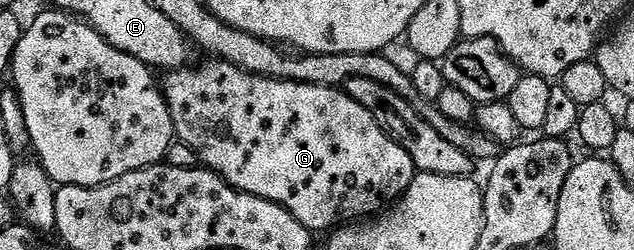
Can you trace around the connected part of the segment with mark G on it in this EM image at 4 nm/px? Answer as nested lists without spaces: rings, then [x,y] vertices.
[[[206,61],[208,62],[204,63],[203,66],[192,67],[193,65],[191,65],[189,68],[169,71],[165,75],[166,103],[172,112],[172,124],[177,141],[188,144],[188,148],[192,148],[192,152],[196,152],[199,163],[205,169],[213,170],[214,173],[219,174],[232,188],[280,204],[285,210],[292,212],[292,216],[296,216],[296,220],[300,220],[300,224],[304,224],[312,232],[318,232],[318,230],[326,229],[329,231],[339,224],[354,224],[359,220],[366,220],[377,215],[387,204],[397,202],[402,193],[412,184],[416,173],[412,156],[408,156],[408,152],[404,152],[404,148],[400,148],[400,144],[393,142],[380,128],[380,124],[376,124],[372,112],[368,112],[368,108],[356,104],[356,100],[352,100],[352,96],[348,96],[345,89],[265,78],[259,74],[249,74],[228,62]]]

